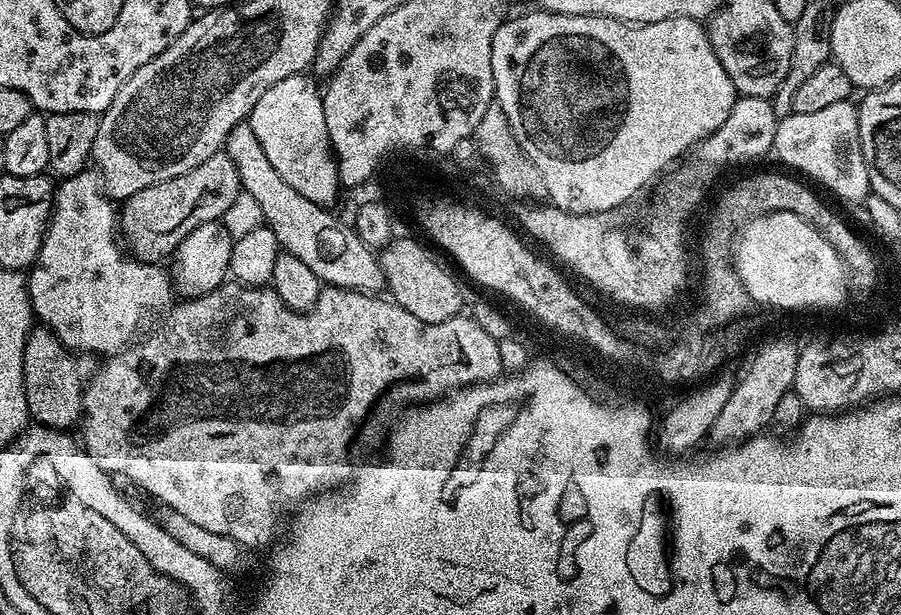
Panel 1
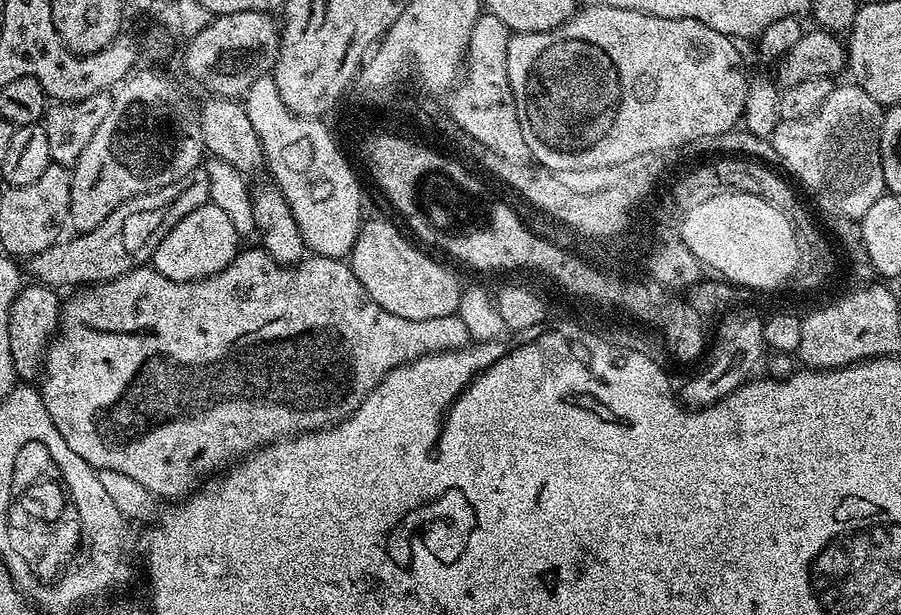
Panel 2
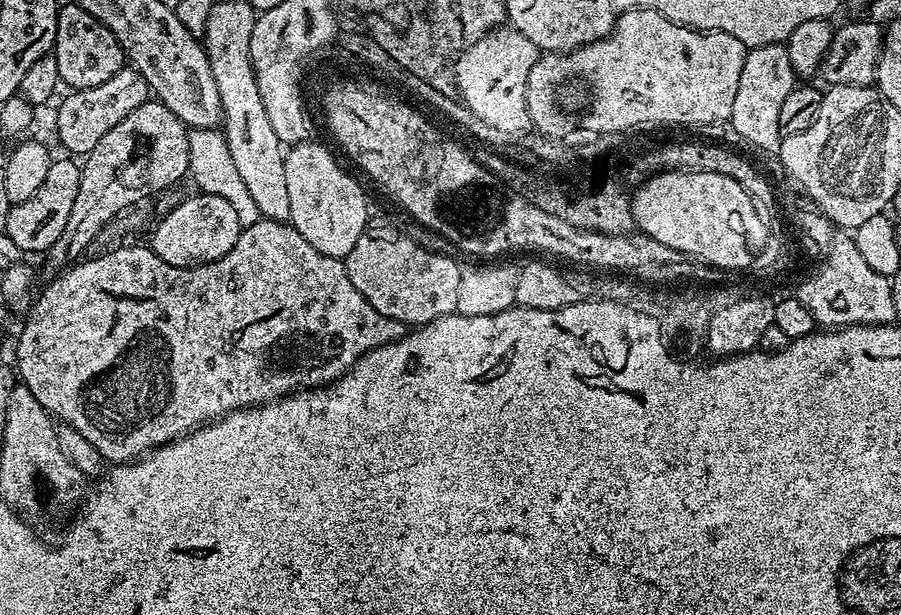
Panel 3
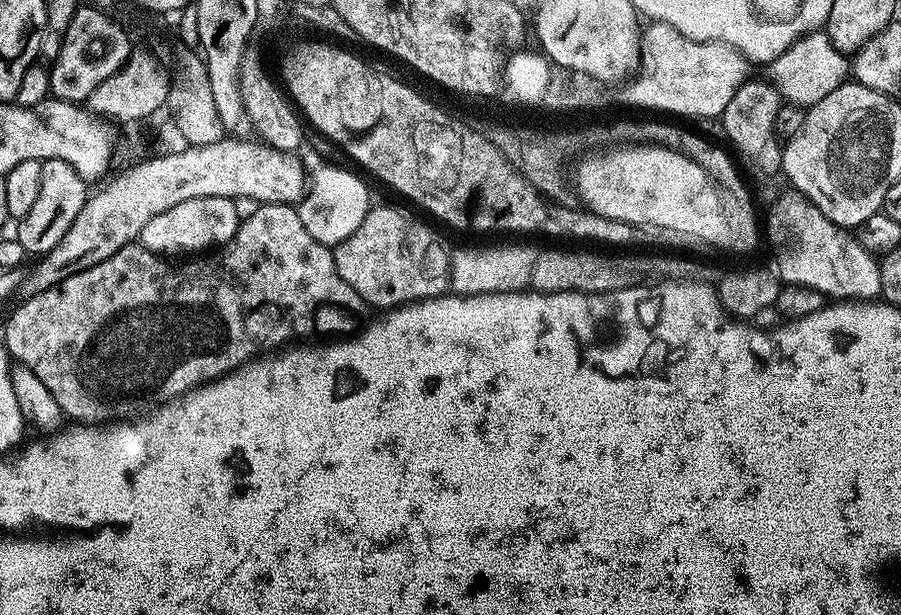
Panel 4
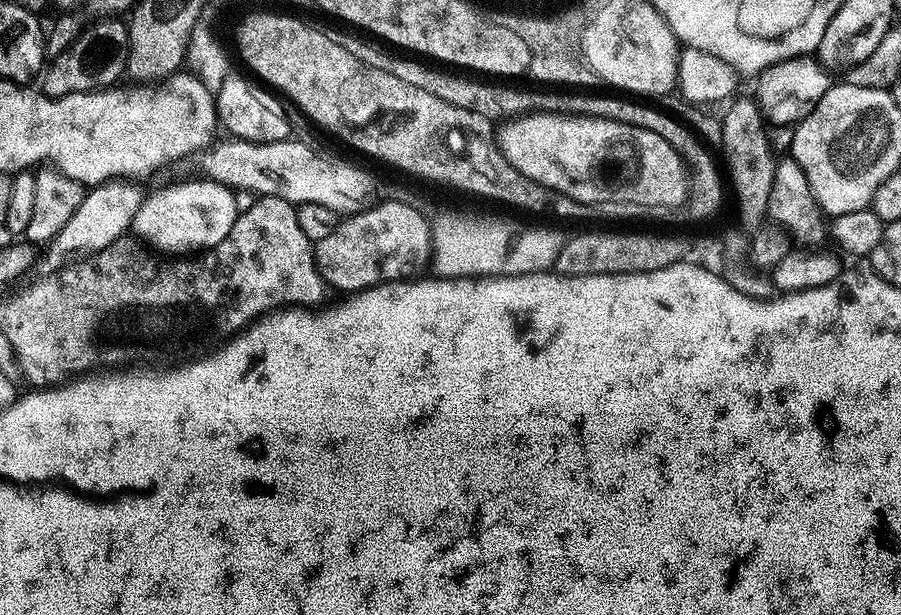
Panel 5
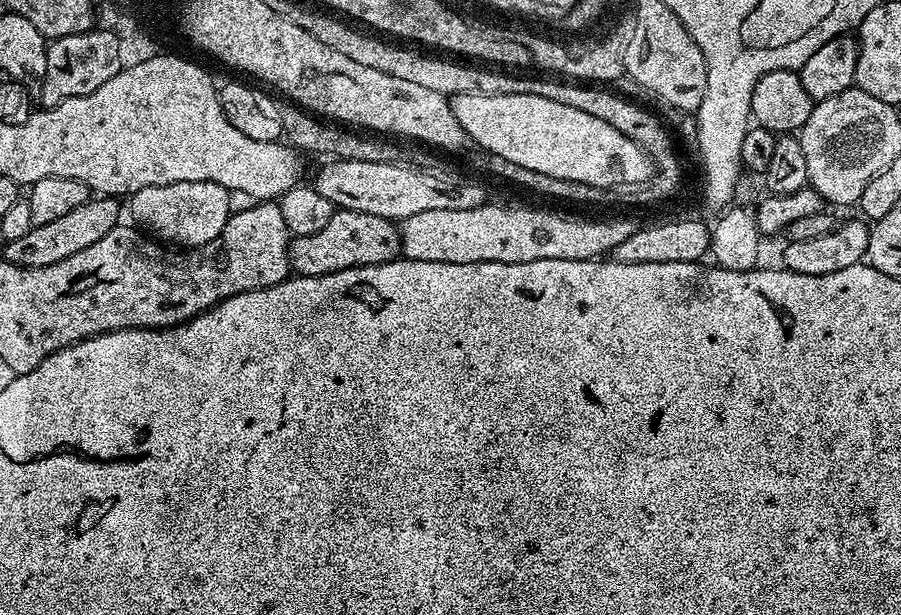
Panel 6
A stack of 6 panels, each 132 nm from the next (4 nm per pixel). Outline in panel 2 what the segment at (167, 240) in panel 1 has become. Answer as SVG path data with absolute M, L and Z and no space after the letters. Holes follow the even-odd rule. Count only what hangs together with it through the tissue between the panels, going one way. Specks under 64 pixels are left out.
M201 166L190 170L186 178L178 178L178 182L170 182L170 186L143 192L141 196L122 202L94 230L73 235L73 240L61 239L42 250L42 254L27 257L27 275L29 272L33 281L57 290L64 290L67 284L95 286L105 280L124 276L130 270L145 267L151 261L154 250L162 246L162 238L166 238L166 234L170 234L170 230L174 230L174 226L178 226L186 214L209 203L210 198L210 178L206 168Z

